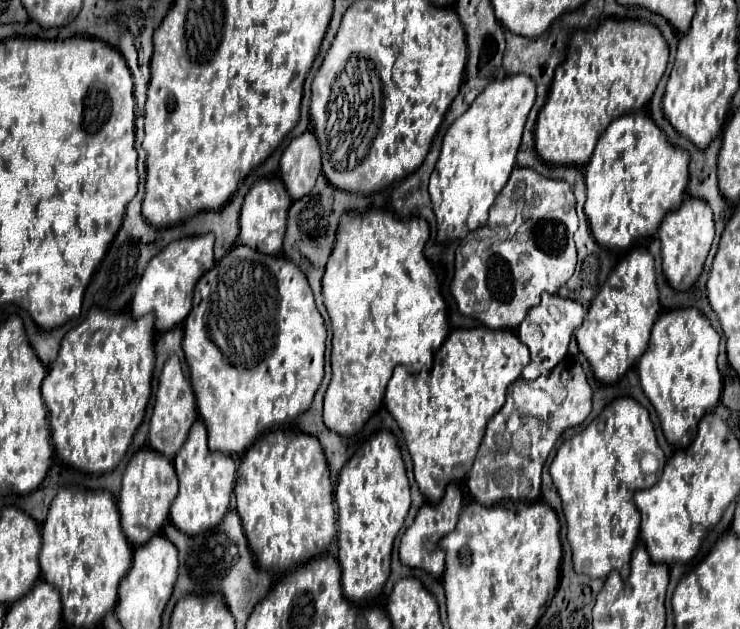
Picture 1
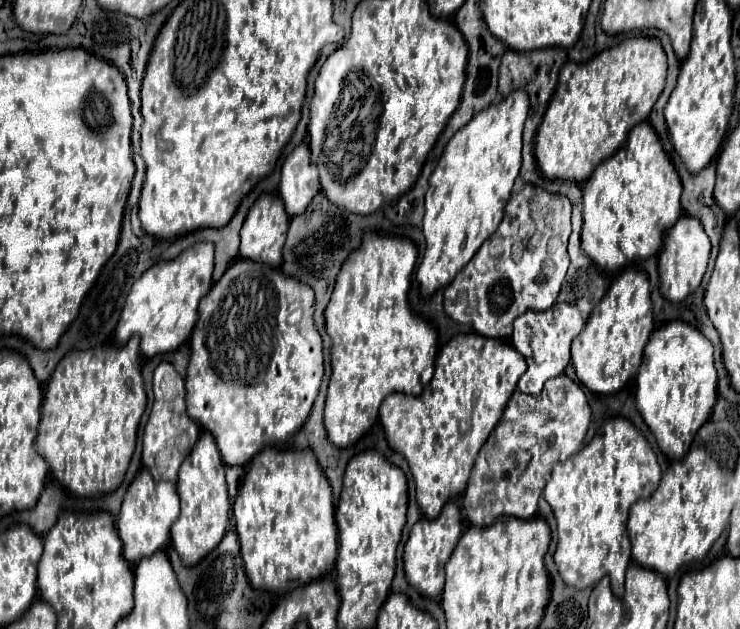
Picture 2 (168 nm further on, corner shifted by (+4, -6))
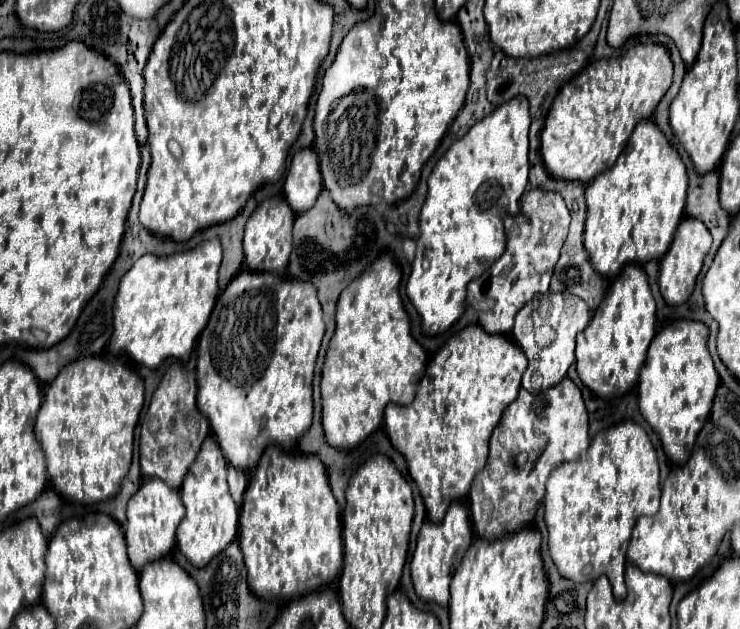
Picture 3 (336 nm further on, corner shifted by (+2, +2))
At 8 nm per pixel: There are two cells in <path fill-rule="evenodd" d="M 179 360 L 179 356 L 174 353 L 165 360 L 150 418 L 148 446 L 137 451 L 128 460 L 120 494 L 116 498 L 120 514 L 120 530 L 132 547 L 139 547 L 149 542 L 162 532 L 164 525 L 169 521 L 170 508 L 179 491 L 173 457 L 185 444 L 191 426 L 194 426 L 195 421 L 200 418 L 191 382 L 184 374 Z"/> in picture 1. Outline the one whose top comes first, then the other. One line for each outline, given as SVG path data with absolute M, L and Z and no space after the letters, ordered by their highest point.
M172 353L165 360L163 369L161 369L159 385L155 394L154 410L148 430L148 448L171 460L185 444L191 426L194 426L195 421L200 418L191 382L189 377L184 374L179 360L179 356Z
M146 446L128 460L116 505L120 514L120 530L132 547L139 547L160 534L169 521L170 508L178 495L178 478L173 460Z

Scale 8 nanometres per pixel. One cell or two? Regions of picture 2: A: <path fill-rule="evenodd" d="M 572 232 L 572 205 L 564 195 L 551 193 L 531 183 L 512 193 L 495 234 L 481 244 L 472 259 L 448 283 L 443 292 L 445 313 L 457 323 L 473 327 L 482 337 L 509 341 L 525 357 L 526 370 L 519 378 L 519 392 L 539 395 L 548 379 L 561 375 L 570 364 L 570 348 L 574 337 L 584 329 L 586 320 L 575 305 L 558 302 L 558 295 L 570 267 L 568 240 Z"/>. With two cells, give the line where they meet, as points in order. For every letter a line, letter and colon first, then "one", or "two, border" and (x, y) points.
A: two, border (557, 301), (542, 311), (523, 312), (513, 322), (509, 340)

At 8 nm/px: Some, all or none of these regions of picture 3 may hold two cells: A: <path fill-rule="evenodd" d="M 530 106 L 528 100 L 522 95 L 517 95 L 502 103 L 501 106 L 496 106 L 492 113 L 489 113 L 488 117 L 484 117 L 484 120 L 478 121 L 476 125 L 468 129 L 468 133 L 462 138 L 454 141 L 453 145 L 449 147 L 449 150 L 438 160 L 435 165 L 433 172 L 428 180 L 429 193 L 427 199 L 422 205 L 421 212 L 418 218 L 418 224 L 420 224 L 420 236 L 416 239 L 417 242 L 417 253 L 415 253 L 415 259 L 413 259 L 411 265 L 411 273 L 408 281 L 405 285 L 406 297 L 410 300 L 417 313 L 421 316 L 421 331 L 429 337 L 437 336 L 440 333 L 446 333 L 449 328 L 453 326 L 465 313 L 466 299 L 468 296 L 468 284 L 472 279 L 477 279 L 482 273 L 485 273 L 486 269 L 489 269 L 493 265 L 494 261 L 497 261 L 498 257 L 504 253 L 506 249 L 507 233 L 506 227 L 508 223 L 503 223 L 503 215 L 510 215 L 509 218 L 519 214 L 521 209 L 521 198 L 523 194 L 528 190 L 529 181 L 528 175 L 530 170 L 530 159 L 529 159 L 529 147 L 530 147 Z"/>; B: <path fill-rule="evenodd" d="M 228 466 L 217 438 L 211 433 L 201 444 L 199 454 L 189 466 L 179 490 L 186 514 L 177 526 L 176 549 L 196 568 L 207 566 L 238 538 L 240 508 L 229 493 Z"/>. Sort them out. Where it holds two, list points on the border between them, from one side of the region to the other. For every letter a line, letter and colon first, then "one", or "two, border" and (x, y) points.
A: one
B: one

